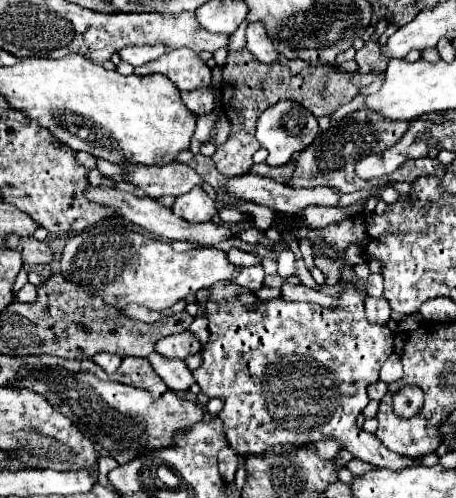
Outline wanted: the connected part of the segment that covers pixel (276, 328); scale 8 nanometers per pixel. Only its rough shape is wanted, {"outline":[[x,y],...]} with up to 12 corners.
{"outline":[[353,281],[339,307],[205,301],[193,371],[237,453],[337,439],[401,471],[355,425],[393,353]]}

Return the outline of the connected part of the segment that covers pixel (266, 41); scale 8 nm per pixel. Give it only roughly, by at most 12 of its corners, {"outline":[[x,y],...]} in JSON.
{"outline":[[249,23],[247,49],[261,63],[275,63],[279,53],[263,23]]}

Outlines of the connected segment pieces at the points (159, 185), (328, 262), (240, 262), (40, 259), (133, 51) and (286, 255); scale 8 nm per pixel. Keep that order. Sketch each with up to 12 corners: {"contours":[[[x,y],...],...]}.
{"contours":[[[185,163],[123,165],[127,181],[149,197],[179,197],[199,187]],[[317,257],[315,265],[325,273],[327,285],[341,279],[343,259]],[[227,251],[227,257],[237,267],[261,265],[261,257],[241,251]],[[9,235],[9,249],[21,253],[25,265],[51,263],[47,243],[35,237]],[[163,45],[123,47],[121,59],[133,67],[159,59],[169,51]],[[291,250],[278,252],[277,273],[295,275],[296,257]]]}

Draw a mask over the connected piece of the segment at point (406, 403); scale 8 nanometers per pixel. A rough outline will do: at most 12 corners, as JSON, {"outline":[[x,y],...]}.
{"outline":[[405,385],[393,395],[393,411],[403,419],[419,415],[423,391]]}

